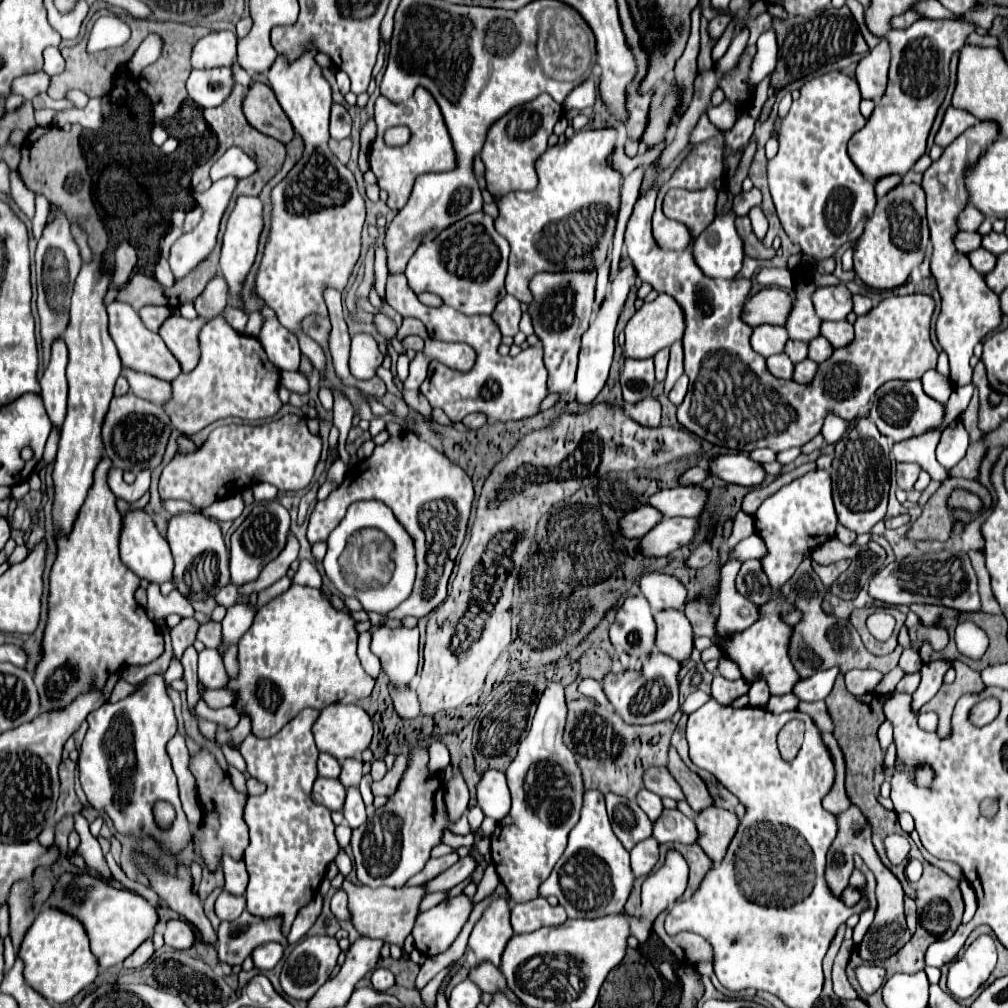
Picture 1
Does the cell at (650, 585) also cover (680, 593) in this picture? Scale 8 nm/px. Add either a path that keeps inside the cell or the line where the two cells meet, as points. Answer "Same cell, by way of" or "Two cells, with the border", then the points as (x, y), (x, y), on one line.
Same cell, by way of (665, 588)

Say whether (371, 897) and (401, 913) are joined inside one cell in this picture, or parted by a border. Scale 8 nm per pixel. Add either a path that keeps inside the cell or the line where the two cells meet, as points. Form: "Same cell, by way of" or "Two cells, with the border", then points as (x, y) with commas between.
Same cell, by way of (384, 909)

